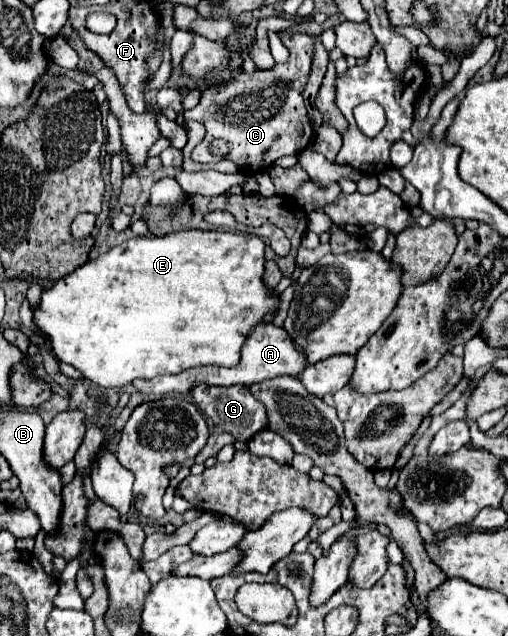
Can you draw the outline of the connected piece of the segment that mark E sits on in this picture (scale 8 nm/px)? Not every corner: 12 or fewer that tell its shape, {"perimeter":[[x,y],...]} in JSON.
{"perimeter":[[130,237],[42,291],[100,387],[238,363],[264,243]]}

